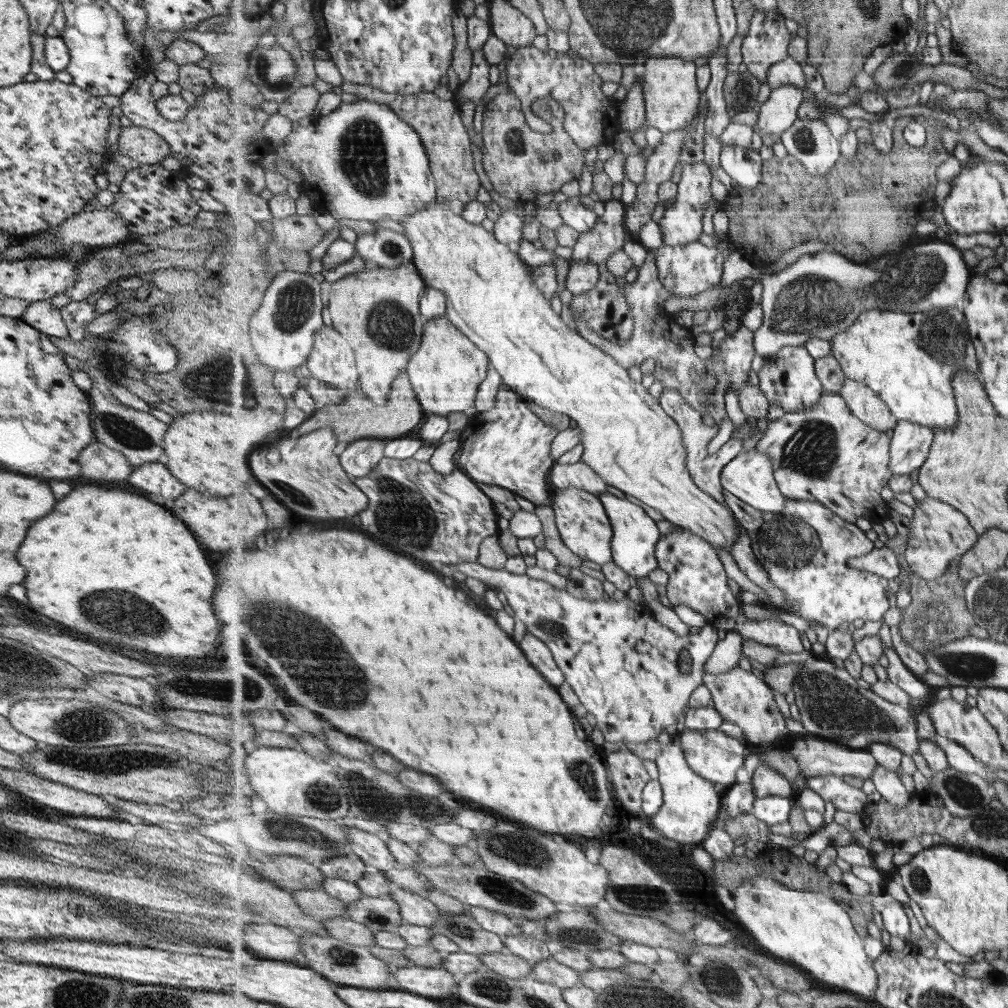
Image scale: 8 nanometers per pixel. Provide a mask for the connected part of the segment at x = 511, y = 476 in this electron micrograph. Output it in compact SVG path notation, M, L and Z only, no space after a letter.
M502 383L496 396L496 405L488 411L476 414L462 430L459 436L462 449L459 469L476 482L508 488L516 496L531 499L536 505L551 505L554 489L550 482L550 474L558 462L552 457L552 442L558 433L559 430L546 423L529 407L524 398Z

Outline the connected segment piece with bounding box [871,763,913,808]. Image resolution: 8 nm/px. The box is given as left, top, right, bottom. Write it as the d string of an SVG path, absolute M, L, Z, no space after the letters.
M878 763L878 768L872 776L876 790L885 798L893 807L903 808L909 805L913 792L910 793L901 778L897 775L897 771L887 770L883 764Z

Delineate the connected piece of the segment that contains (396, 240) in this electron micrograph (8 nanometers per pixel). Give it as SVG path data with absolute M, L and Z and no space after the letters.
M377 228L358 235L355 244L365 262L376 262L379 267L394 269L405 262L413 263L412 242L402 233L390 229Z

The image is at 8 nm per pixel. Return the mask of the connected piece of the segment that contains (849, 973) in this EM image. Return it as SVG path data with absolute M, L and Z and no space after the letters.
M757 876L735 890L735 912L757 942L771 954L791 960L815 980L875 1000L878 972L865 952L855 922L828 893L801 892L773 878Z

